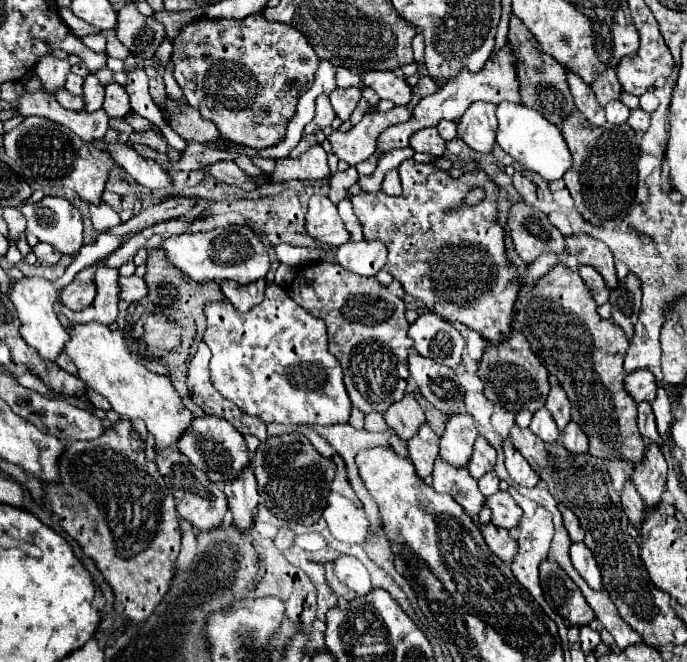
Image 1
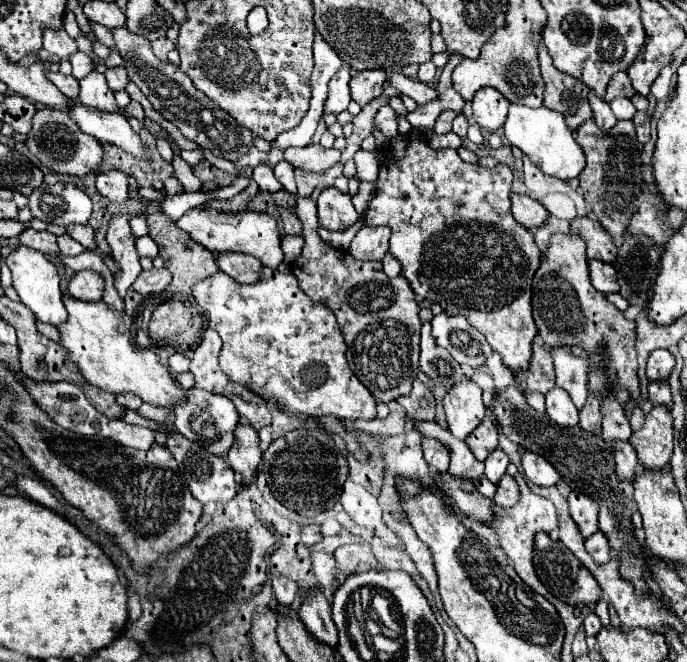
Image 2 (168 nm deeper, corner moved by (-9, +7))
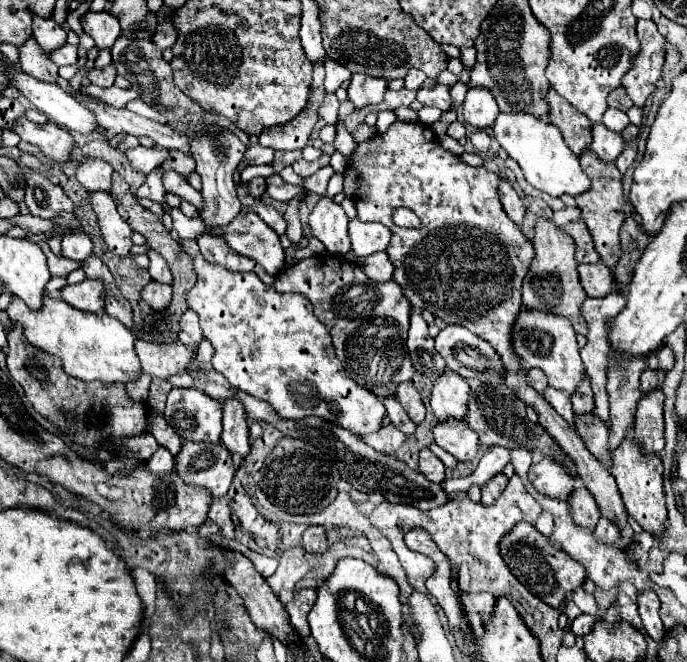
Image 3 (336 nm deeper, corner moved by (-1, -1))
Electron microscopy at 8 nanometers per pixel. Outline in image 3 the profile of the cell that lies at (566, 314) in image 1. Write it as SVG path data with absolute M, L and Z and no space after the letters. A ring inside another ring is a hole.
M539 220L533 236L535 258L529 274L523 280L523 304L529 310L551 312L557 316L565 316L577 334L587 334L585 318L581 316L581 306L585 300L585 290L579 284L578 263L575 260L575 244L569 234L557 228L549 220Z

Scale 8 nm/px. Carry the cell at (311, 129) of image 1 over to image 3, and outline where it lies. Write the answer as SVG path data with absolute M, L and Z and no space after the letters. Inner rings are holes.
M327 60L327 62L325 62L325 70L327 70L327 76L325 76L325 92L327 92L327 94L337 92L337 88L339 88L345 80L351 78L351 72L349 72L345 66L341 66L341 64L333 62L333 60Z

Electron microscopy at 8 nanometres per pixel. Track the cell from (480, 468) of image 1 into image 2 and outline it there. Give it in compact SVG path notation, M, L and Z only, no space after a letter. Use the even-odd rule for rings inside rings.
M485 416L485 420L475 428L475 432L471 432L469 438L465 438L465 444L469 446L473 456L483 462L489 456L489 452L497 448L497 426L493 418Z

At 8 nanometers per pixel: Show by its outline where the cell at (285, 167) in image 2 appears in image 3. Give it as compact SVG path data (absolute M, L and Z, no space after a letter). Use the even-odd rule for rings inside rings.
M323 254L323 256L315 256L315 258L303 258L295 266L281 270L275 276L273 286L279 292L295 292L295 294L307 296L307 300L315 308L315 316L331 332L335 354L343 362L347 376L351 380L355 380L359 386L371 390L379 398L389 398L395 394L399 384L411 380L413 366L411 366L411 358L409 358L407 344L405 344L407 330L409 330L411 304L405 300L397 282L393 282L393 280L389 280L385 284L371 282L359 264L355 264L343 256Z

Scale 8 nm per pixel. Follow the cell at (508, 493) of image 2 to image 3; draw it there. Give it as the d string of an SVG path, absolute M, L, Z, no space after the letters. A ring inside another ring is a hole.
M497 474L497 476L493 476L493 480L489 480L487 484L481 486L481 490L483 490L483 498L481 498L481 502L483 502L485 506L495 504L495 502L499 500L501 492L505 490L505 484L507 484L505 474Z

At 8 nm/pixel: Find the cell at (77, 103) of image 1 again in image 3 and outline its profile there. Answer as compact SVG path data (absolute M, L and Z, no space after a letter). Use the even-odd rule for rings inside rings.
M33 38L27 40L25 46L19 48L19 66L25 74L55 84L57 82L57 64L53 64L45 52L41 52L41 48L37 48L37 44L33 44Z

